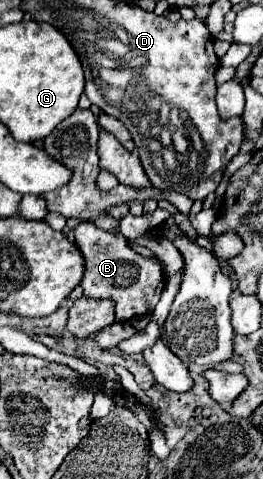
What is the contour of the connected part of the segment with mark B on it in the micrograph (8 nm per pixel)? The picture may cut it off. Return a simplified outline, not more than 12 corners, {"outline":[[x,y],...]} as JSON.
{"outline":[[74,229],[86,297],[118,321],[154,313],[166,277],[124,237]]}

